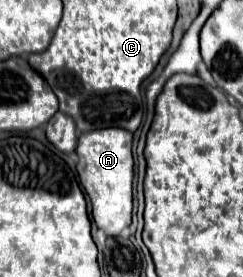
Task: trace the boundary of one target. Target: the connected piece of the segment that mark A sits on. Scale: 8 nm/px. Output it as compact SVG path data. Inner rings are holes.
M105 127L83 133L77 145L77 171L81 185L91 199L91 213L99 229L109 237L117 237L131 225L133 211L133 135L125 129Z

